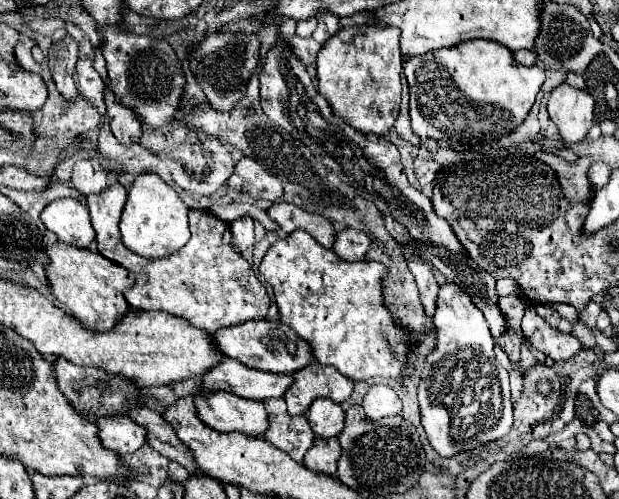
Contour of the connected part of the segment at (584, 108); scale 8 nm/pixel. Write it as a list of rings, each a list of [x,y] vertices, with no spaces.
[[[562,83],[550,93],[548,113],[558,127],[560,139],[568,145],[576,145],[594,125],[594,99],[586,91]]]

